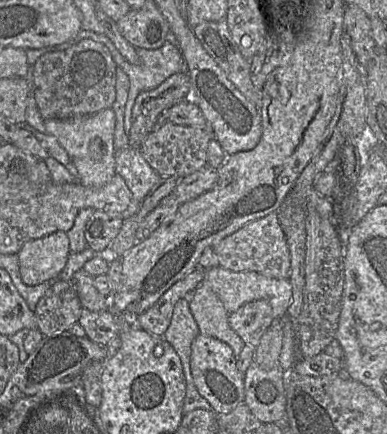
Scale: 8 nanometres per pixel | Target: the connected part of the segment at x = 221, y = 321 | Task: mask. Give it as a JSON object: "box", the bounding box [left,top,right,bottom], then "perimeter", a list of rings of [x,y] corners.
{"box":[189,283,245,360],"perimeter":[[[201,283],[191,293],[189,308],[197,323],[199,333],[229,345],[237,360],[245,343],[230,327],[228,312],[209,286]]]}

